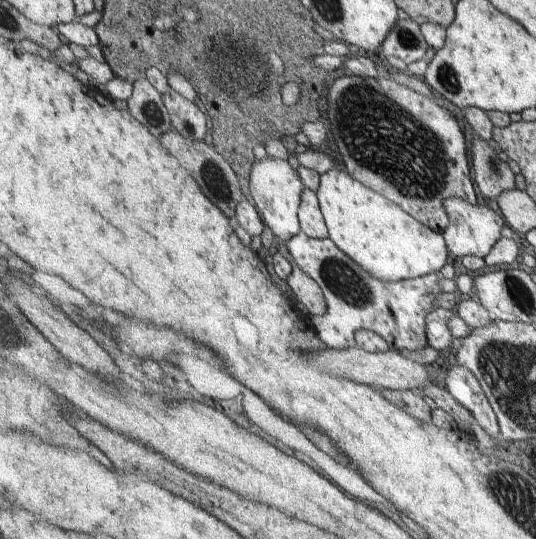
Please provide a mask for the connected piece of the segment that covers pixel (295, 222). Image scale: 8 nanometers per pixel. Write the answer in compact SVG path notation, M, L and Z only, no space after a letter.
M270 157L252 164L249 177L251 197L255 201L262 222L283 241L288 242L300 234L302 229L299 212L306 187L297 168L295 172L289 162Z

